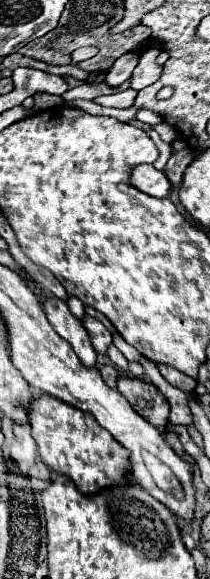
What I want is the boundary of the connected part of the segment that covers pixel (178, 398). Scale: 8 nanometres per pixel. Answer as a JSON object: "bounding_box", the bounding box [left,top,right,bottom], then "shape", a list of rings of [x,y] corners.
{"bounding_box":[140,357,192,427],"shape":[[[142,357],[140,363],[142,363],[144,371],[146,371],[146,377],[160,389],[162,395],[166,395],[166,399],[170,403],[170,419],[168,419],[168,423],[170,425],[186,425],[186,427],[192,425],[192,415],[190,415],[190,409],[188,409],[188,397],[186,397],[186,393],[180,391],[180,389],[176,389],[176,387],[172,387],[160,375],[158,367],[152,361],[148,361],[148,359]]]}

